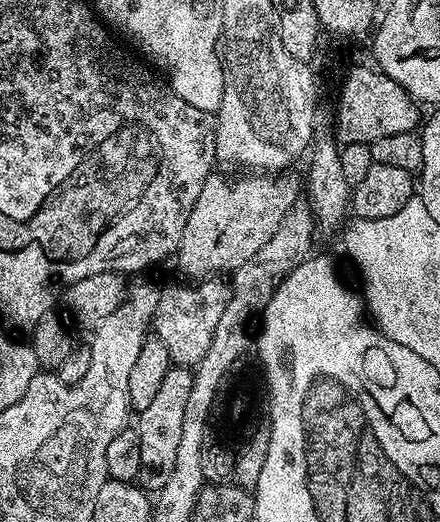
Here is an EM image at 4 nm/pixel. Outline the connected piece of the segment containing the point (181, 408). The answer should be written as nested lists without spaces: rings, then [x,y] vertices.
[[[170,366],[163,377],[163,386],[155,393],[151,406],[139,414],[141,420],[135,424],[139,436],[140,463],[136,483],[146,493],[156,494],[171,479],[171,470],[175,466],[175,453],[179,447],[179,437],[183,431],[183,414],[187,407],[187,398],[191,395],[193,373],[185,366]]]

